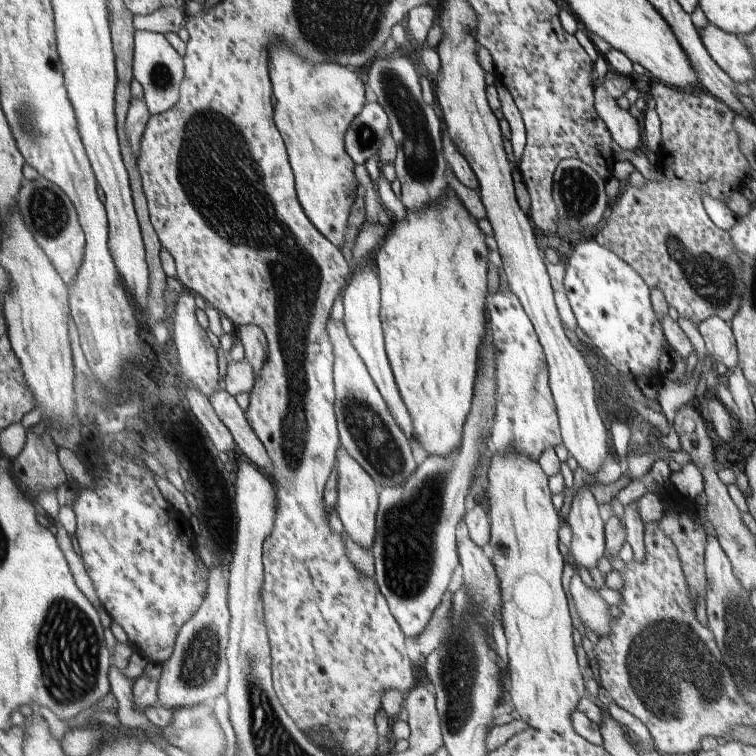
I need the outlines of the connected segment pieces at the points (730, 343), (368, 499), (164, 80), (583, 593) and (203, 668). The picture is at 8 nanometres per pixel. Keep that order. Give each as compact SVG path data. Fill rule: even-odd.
M714 315L700 322L697 329L715 364L722 362L729 370L739 364L736 339L728 322Z
M344 447L338 453L336 472L337 503L335 507L343 528L355 540L356 544L371 550L375 539L375 518L379 509L378 484Z
M135 31L133 46L133 78L143 88L143 99L152 115L170 110L179 100L181 82L185 78L185 63L162 33Z
M577 572L570 583L570 596L574 600L576 621L580 623L581 628L590 628L598 638L610 632L613 619L608 613L610 606L604 602L598 589L589 588Z
M224 563L212 565L209 570L209 592L205 596L205 602L201 604L200 610L188 622L181 627L177 635L176 649L170 658L162 665L162 673L157 688L158 704L164 704L176 709L178 707L189 707L200 703L211 703L218 695L225 692L229 681L229 666L227 663L226 649L229 643L229 613L228 594L229 591L229 567Z

